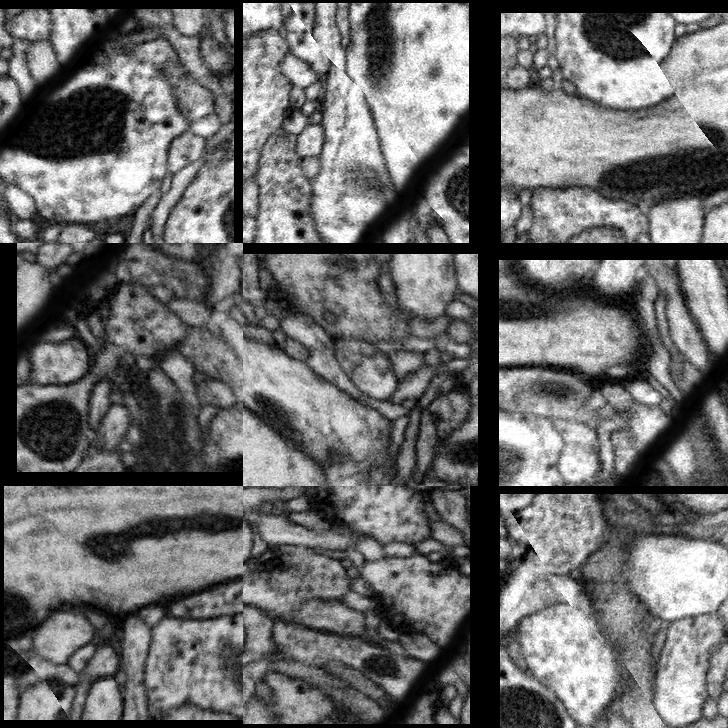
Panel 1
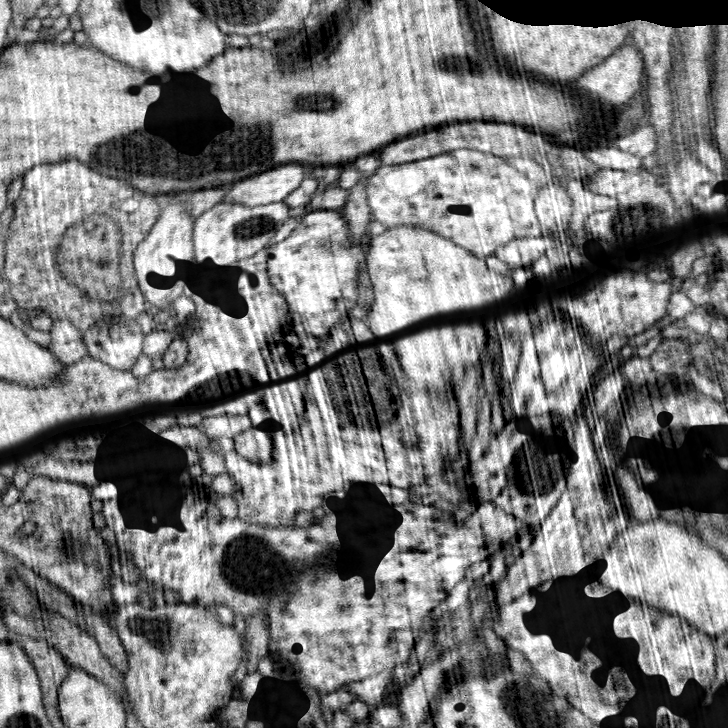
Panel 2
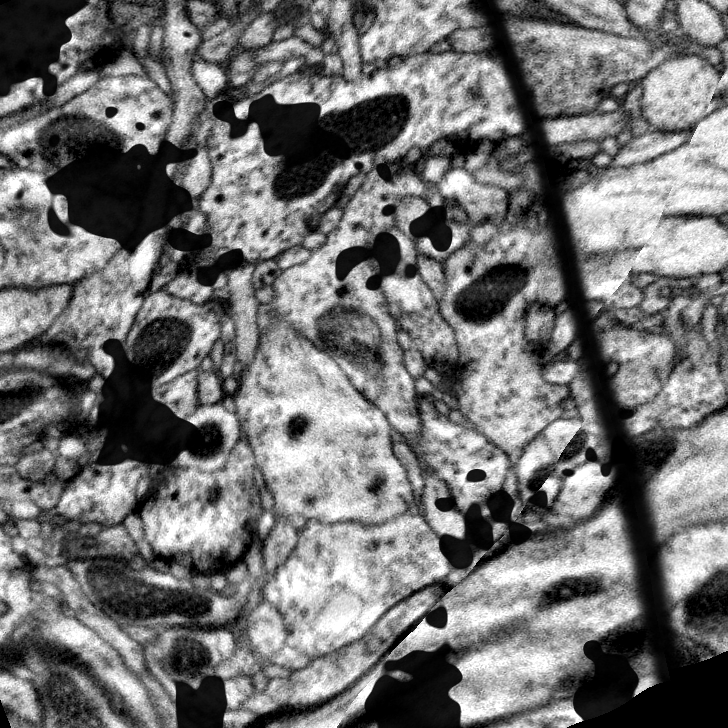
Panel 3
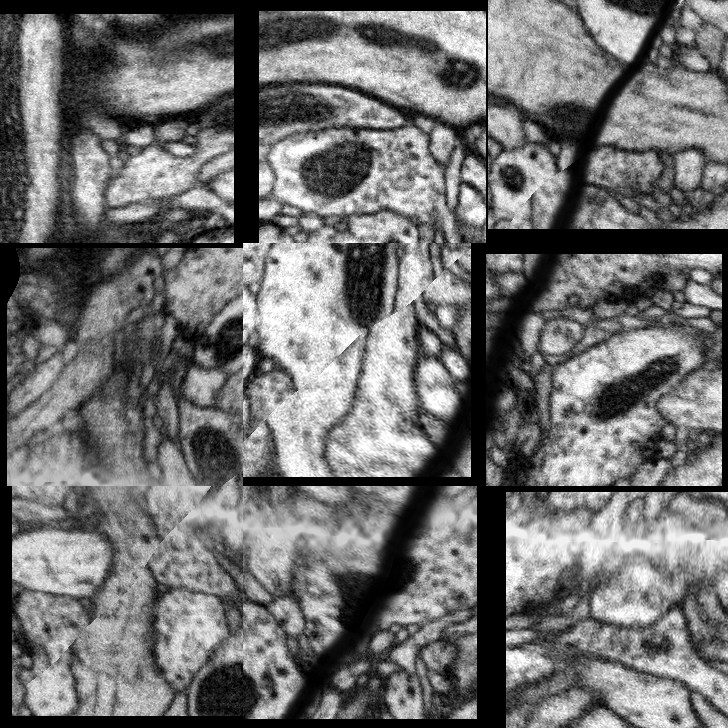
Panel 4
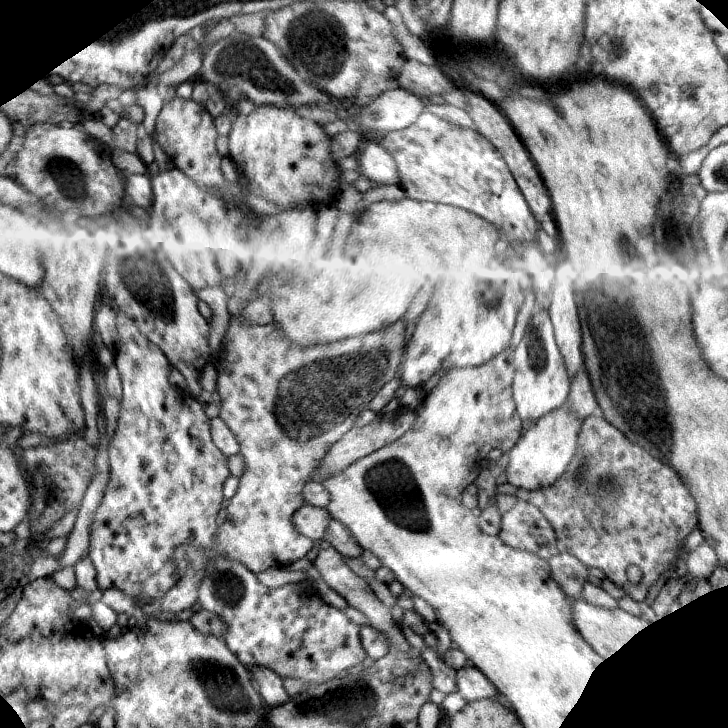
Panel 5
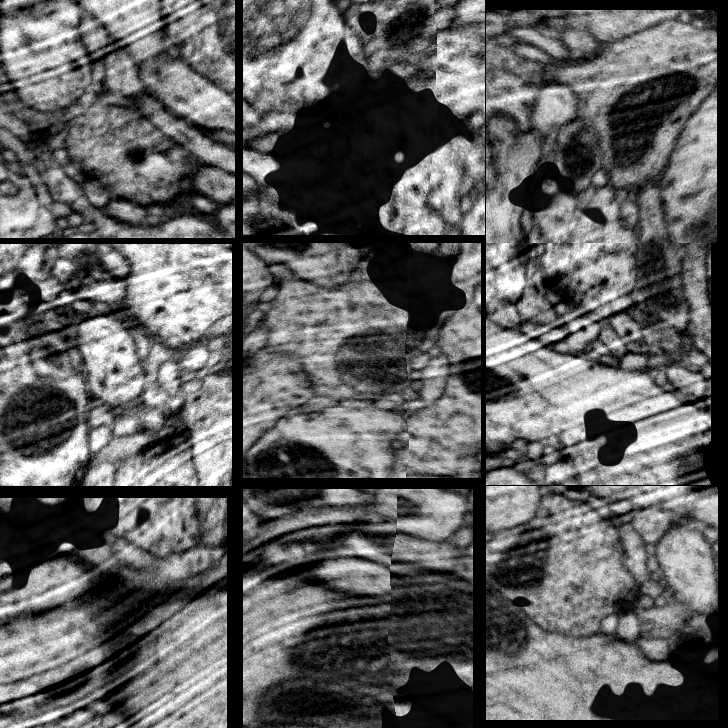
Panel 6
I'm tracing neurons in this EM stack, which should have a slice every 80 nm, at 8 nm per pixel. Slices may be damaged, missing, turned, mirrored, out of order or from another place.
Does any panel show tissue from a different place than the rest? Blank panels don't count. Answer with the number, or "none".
none

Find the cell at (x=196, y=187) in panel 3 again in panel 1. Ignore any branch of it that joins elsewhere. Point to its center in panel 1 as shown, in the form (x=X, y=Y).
(x=186, y=149)

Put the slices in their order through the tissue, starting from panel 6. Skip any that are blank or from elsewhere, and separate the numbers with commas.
6, 5, 2, 3, 1, 4

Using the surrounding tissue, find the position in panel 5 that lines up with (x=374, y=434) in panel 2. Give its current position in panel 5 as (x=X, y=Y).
(x=272, y=417)

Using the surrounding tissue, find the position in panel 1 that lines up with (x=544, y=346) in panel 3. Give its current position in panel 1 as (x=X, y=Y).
(x=447, y=378)

